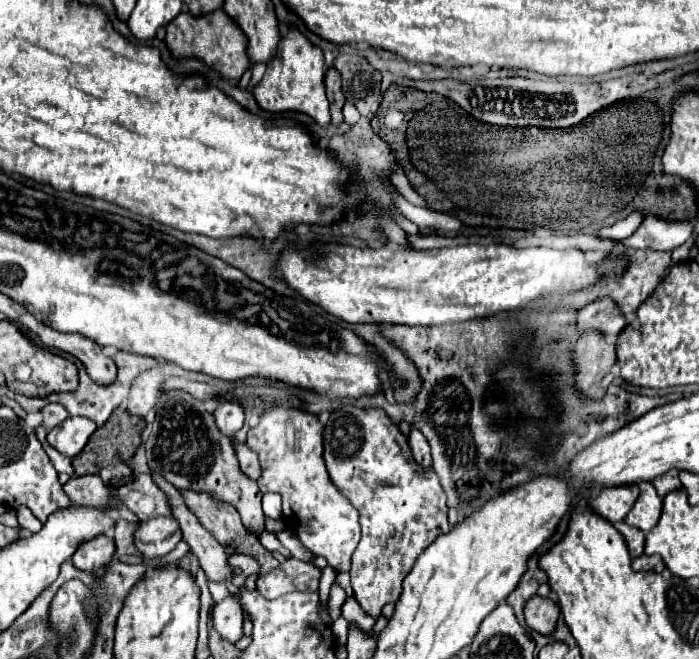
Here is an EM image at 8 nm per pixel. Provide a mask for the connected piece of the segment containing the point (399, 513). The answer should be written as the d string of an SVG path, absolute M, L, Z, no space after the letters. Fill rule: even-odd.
M342 405L330 413L324 427L324 461L334 485L344 493L360 513L362 539L352 555L352 589L354 597L364 611L372 617L380 617L386 603L396 603L402 593L402 581L410 573L418 555L436 541L436 537L450 531L446 493L432 467L422 467L414 461L406 437L398 425L386 415L384 409L358 409L354 405Z

